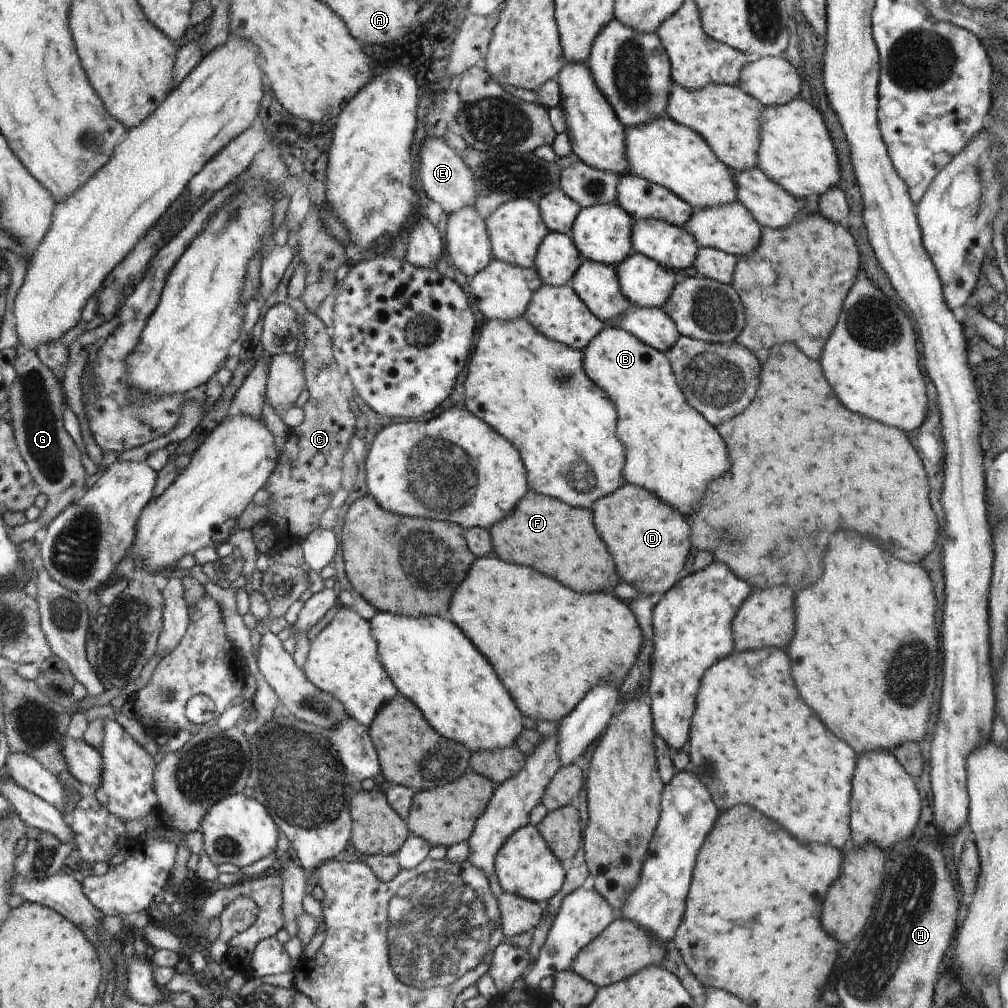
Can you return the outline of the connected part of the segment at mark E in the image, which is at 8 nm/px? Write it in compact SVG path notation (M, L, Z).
M443 136L440 138L428 138L422 144L419 175L422 178L420 180L422 182L422 188L428 194L428 198L434 202L438 202L443 210L451 215L459 210L474 206L477 186L474 182L473 172L468 166L464 170L464 162L462 162L461 156L458 156L454 152L454 148L450 150L444 144L445 140Z

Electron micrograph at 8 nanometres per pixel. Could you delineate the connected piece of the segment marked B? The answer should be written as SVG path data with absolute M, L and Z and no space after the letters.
M607 325L583 353L587 377L604 390L617 410L616 436L624 445L626 455L623 466L625 482L643 486L686 518L696 513L711 482L730 470L730 454L719 431L685 399L667 355L643 343L627 330Z

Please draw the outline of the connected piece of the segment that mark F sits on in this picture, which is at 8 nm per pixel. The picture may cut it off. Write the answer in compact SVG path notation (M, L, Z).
M528 490L513 512L491 526L490 533L494 556L506 562L532 566L534 570L564 582L564 586L572 586L572 590L613 594L618 586L612 556L594 530L590 510L572 508L560 499Z

